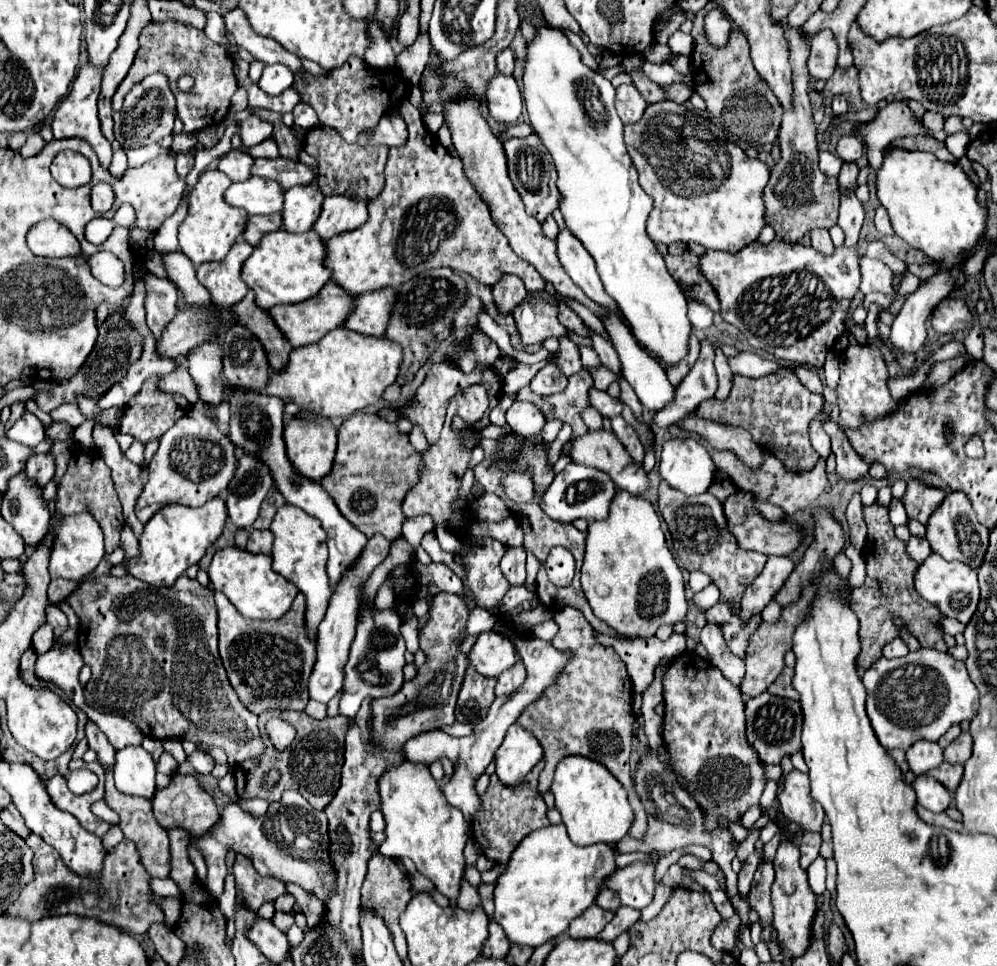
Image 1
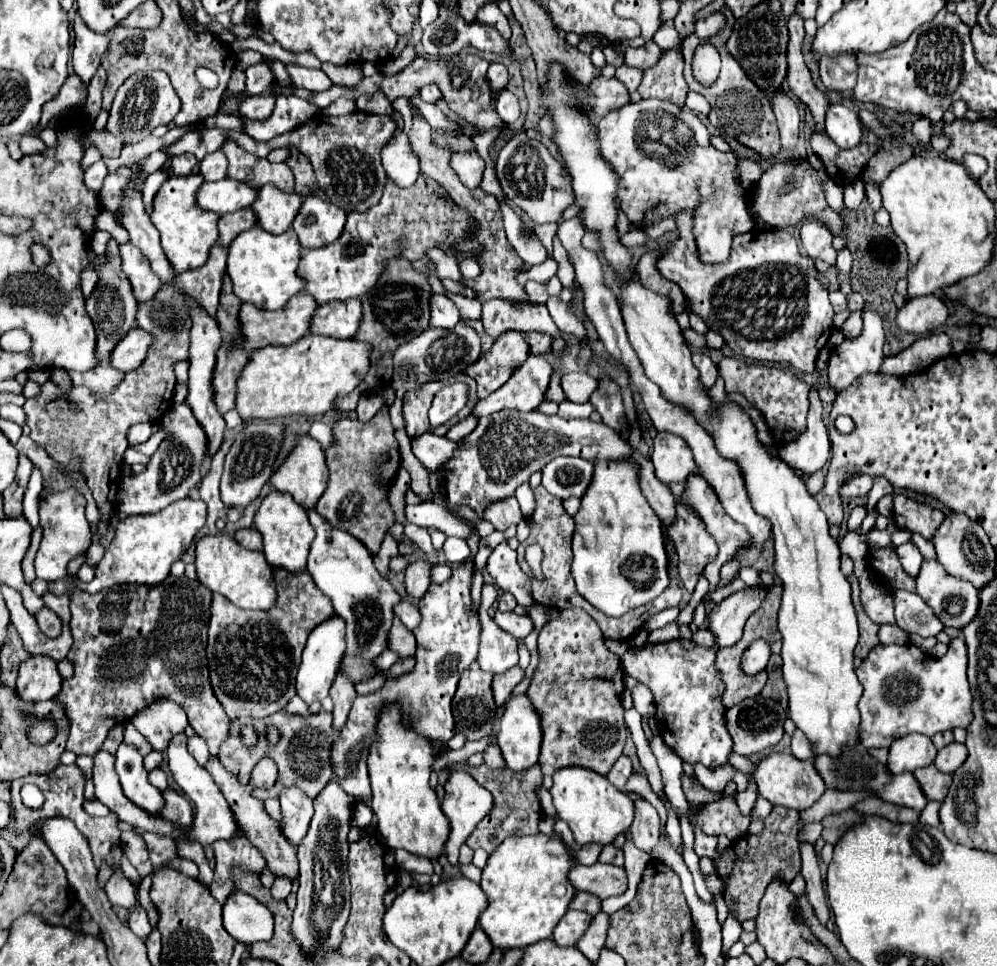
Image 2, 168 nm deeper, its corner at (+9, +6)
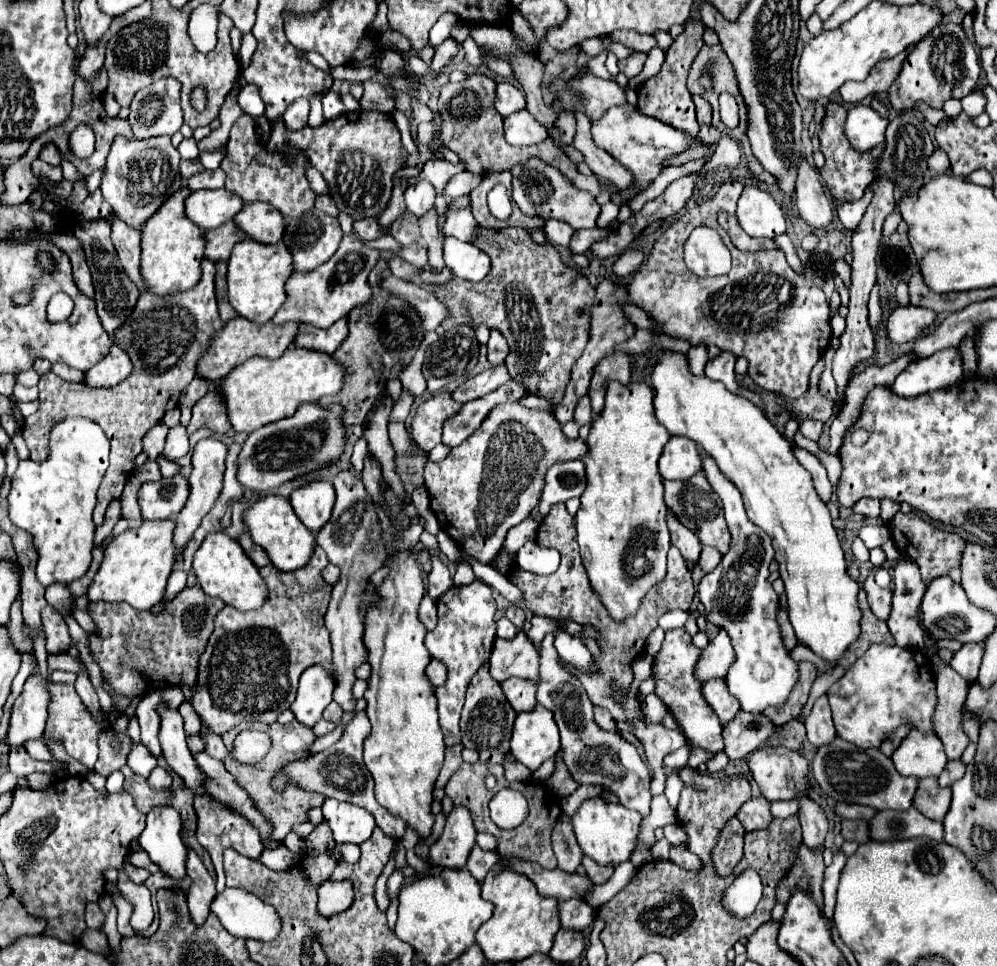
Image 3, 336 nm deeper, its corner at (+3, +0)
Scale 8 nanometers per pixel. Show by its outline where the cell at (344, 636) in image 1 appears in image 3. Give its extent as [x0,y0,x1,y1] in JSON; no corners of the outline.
[290,664,336,728]

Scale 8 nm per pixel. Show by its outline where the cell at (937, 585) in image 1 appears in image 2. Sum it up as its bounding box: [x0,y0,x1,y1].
[916,560,980,630]

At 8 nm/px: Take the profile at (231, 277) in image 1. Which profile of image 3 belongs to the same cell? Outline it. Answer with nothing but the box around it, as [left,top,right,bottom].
[24,260,222,526]

